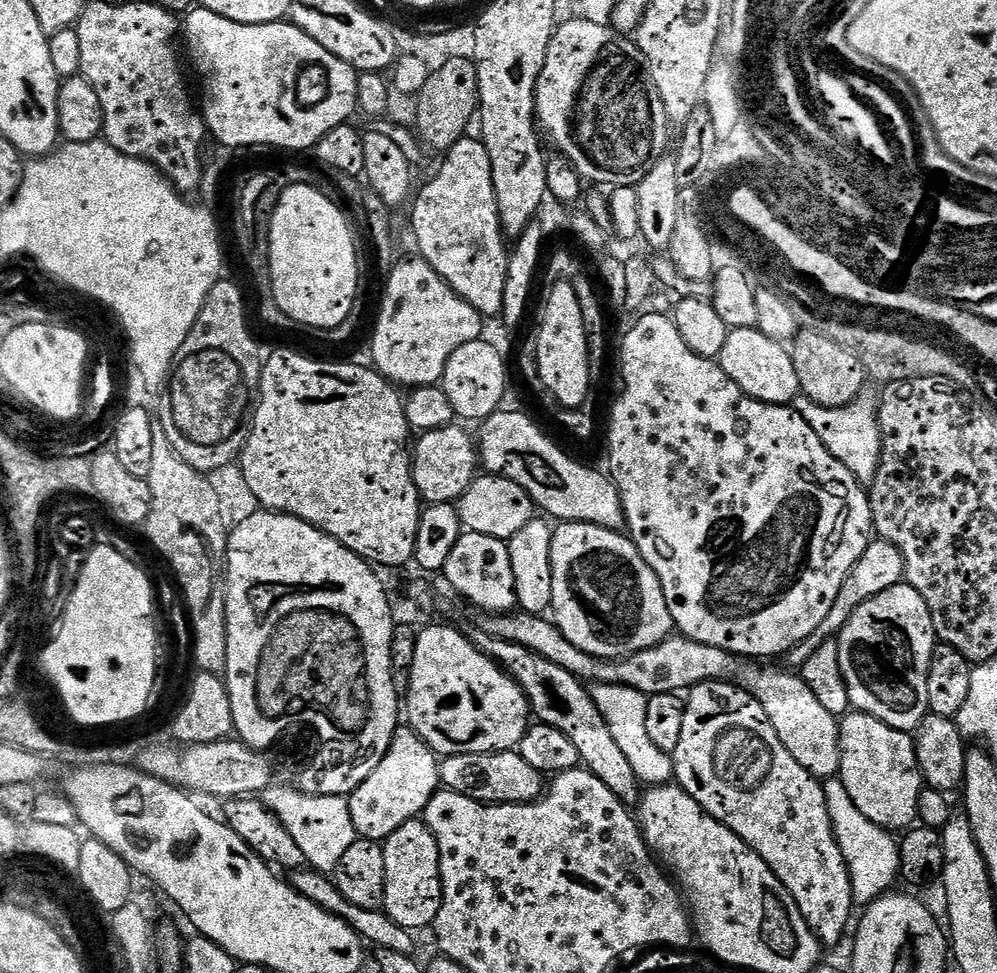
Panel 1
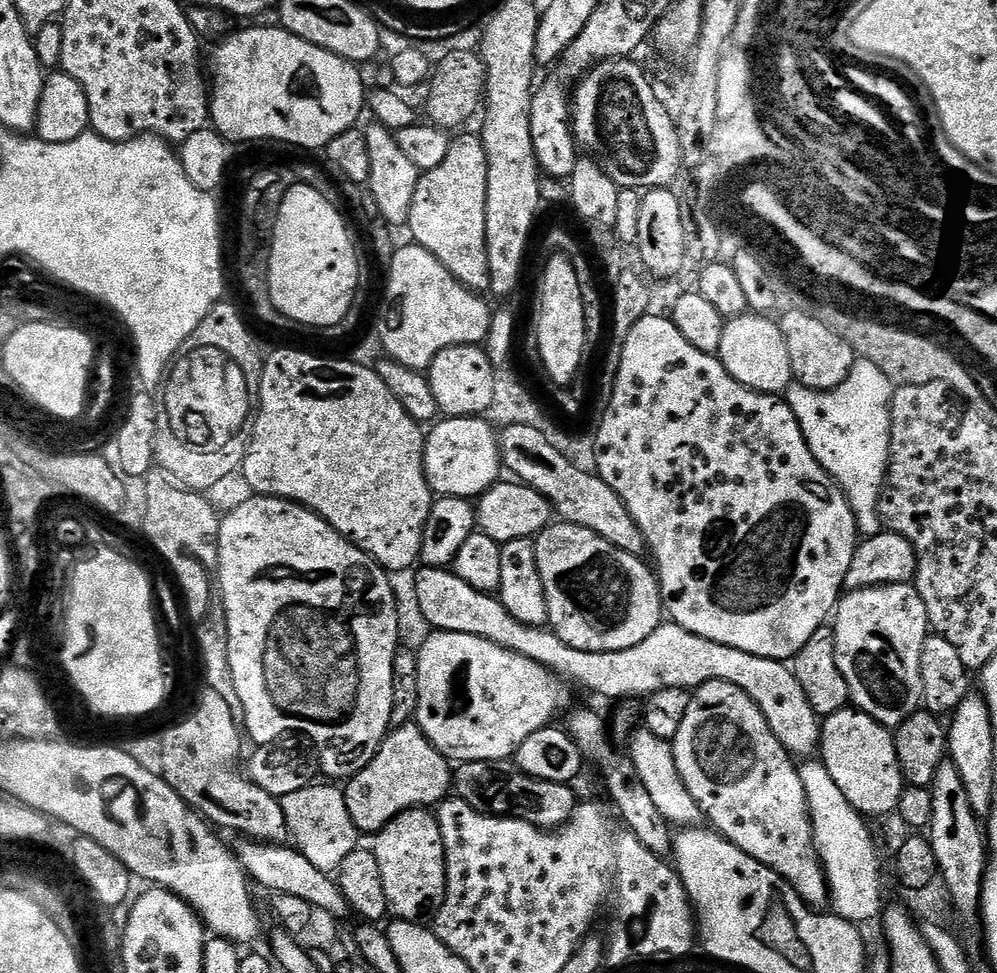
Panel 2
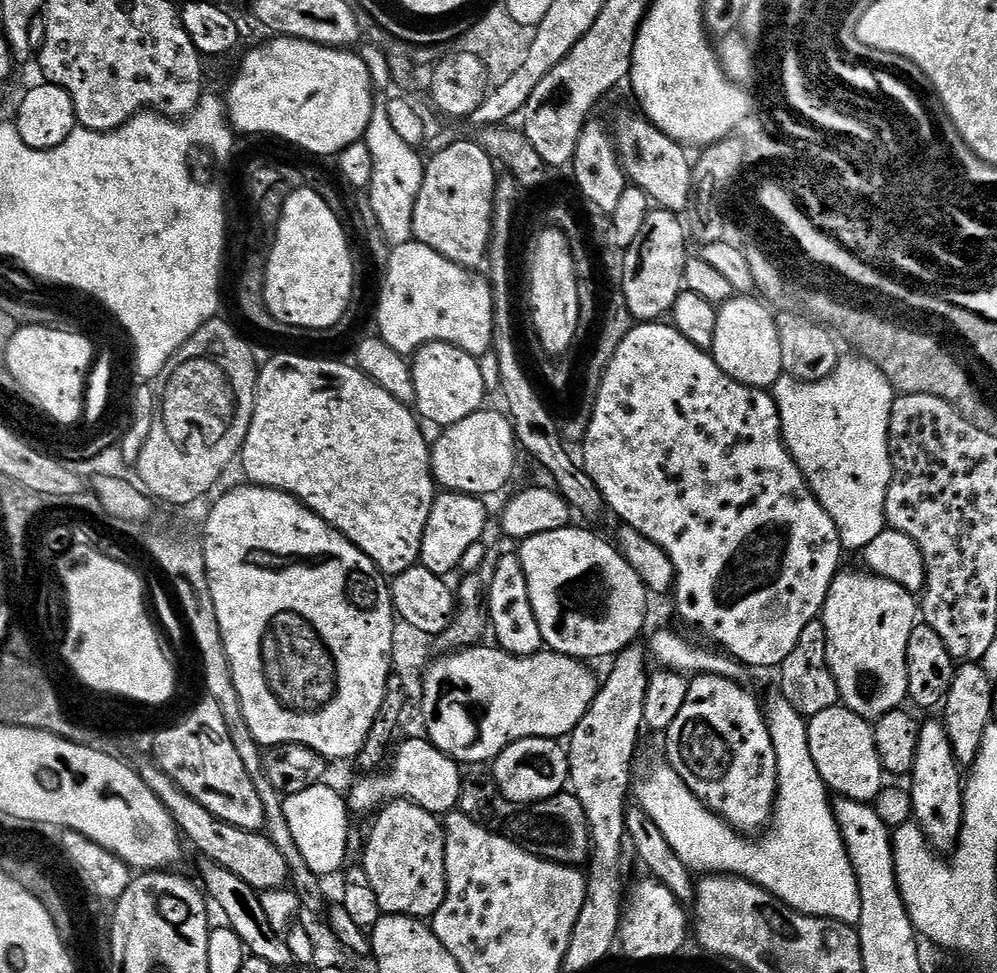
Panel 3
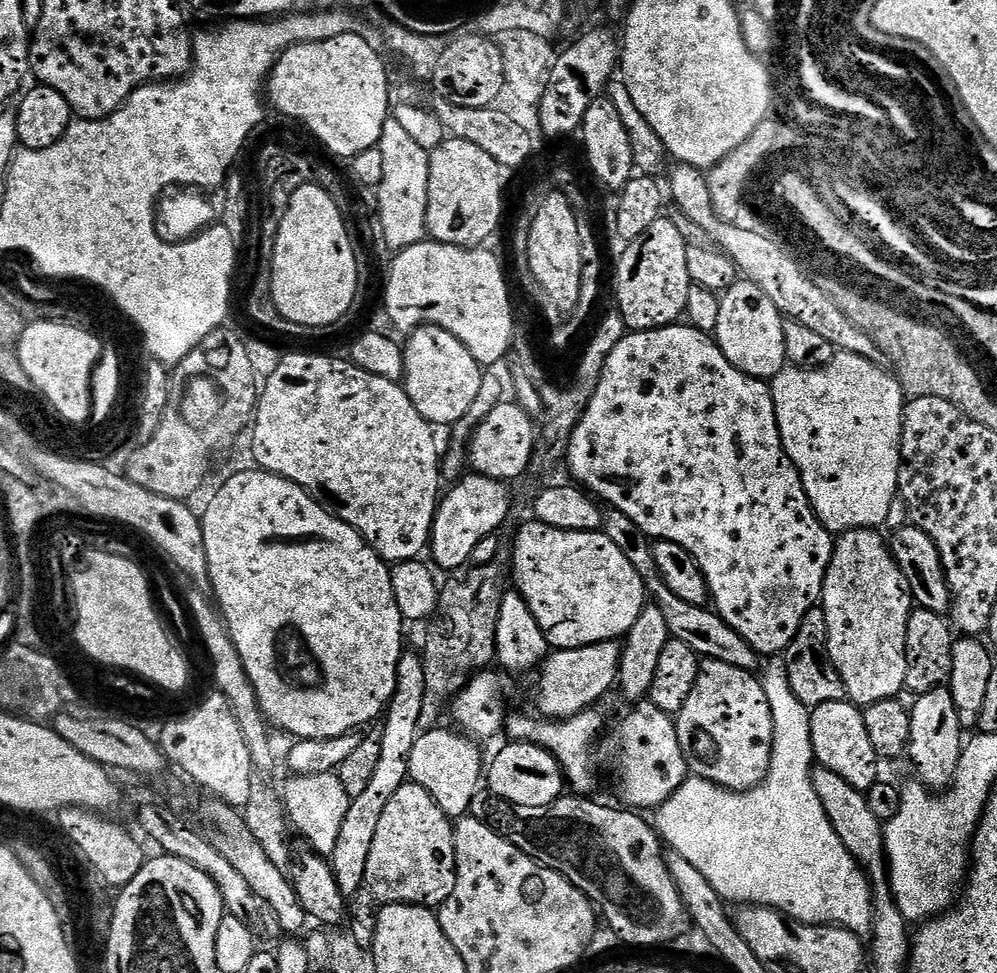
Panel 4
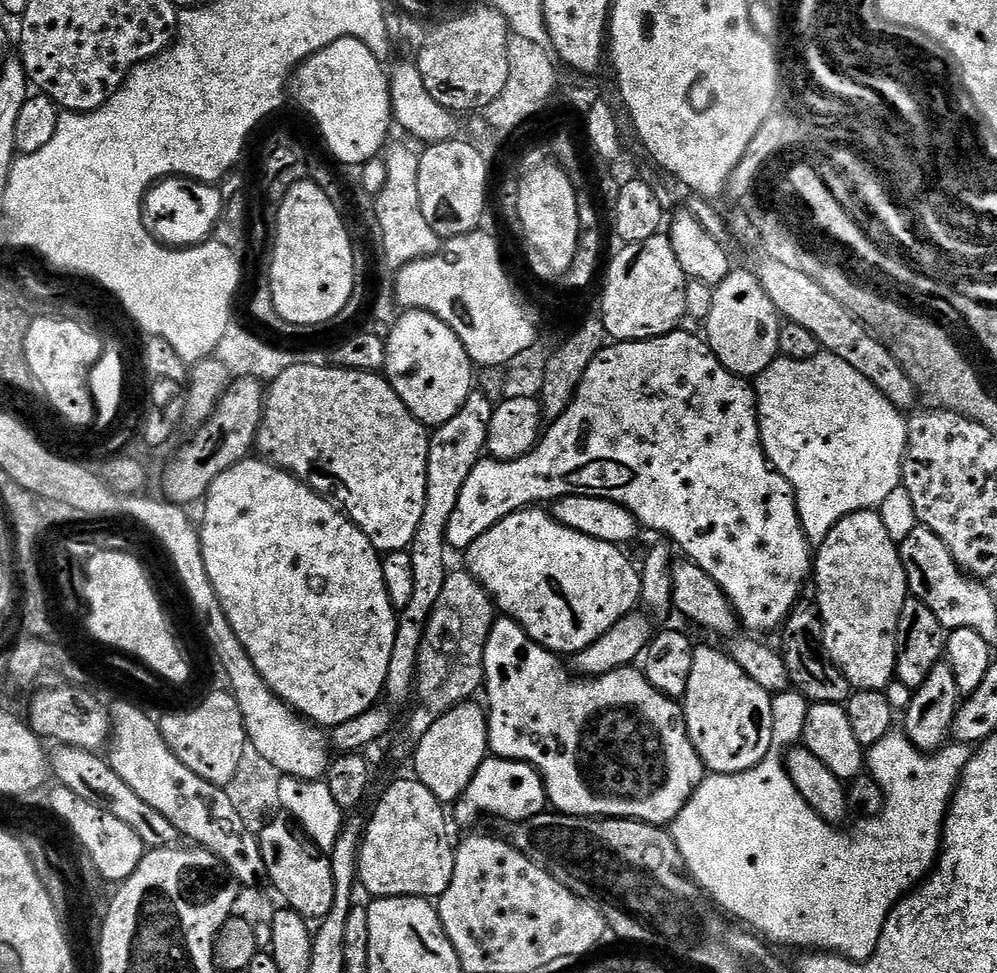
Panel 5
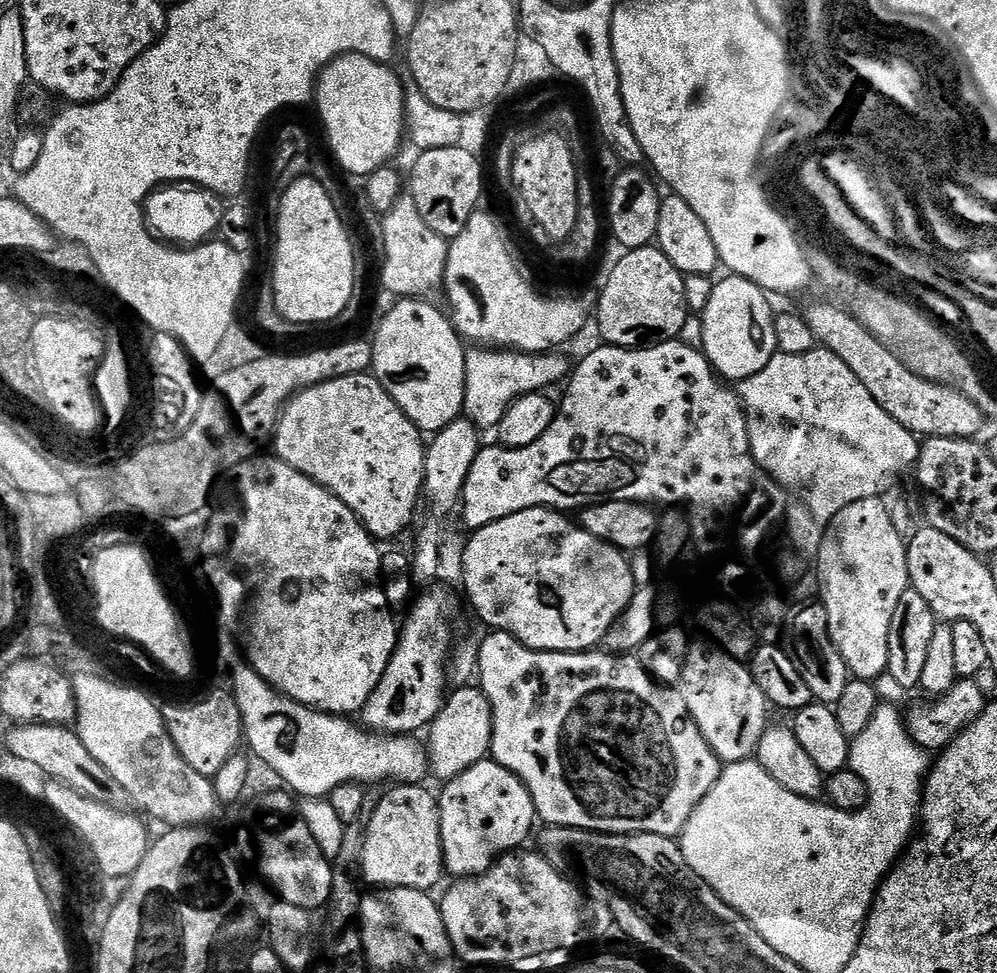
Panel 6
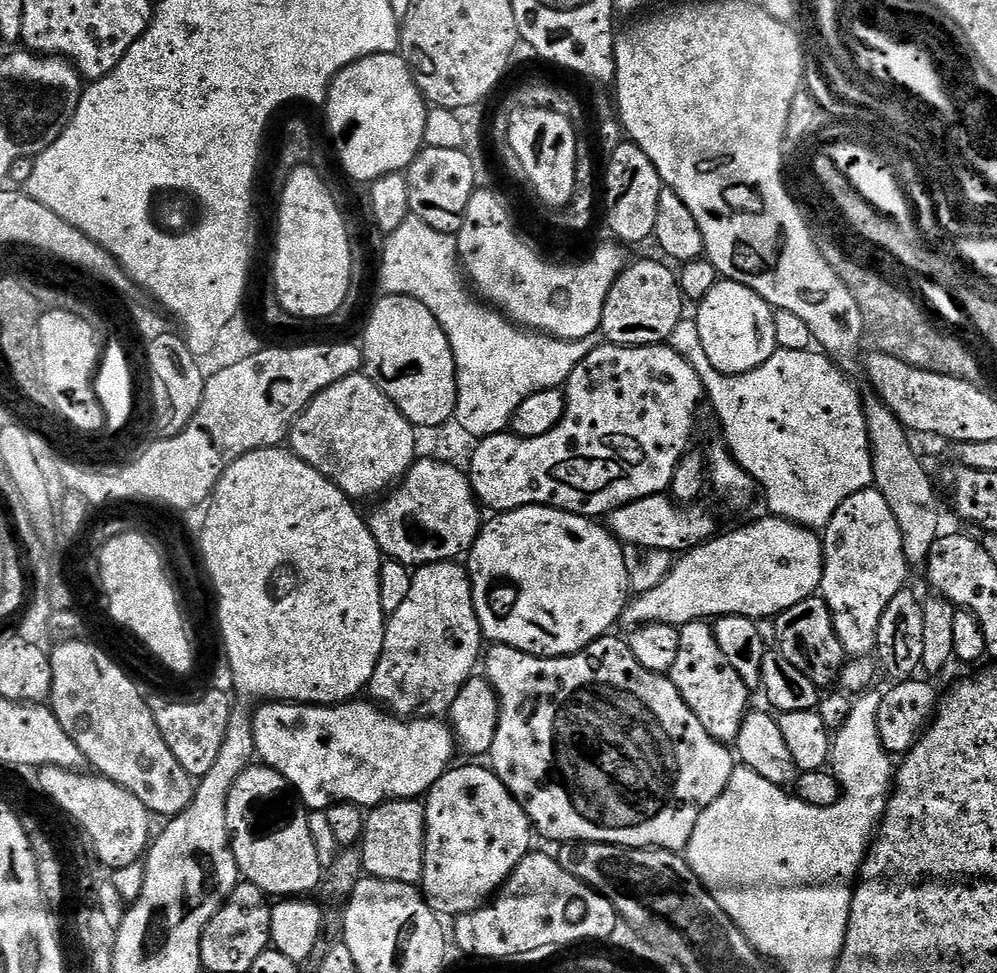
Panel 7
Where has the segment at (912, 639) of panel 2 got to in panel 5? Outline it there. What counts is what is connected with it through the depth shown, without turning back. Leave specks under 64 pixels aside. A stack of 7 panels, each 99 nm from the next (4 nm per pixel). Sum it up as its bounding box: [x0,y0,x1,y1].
[814,511,910,692]

